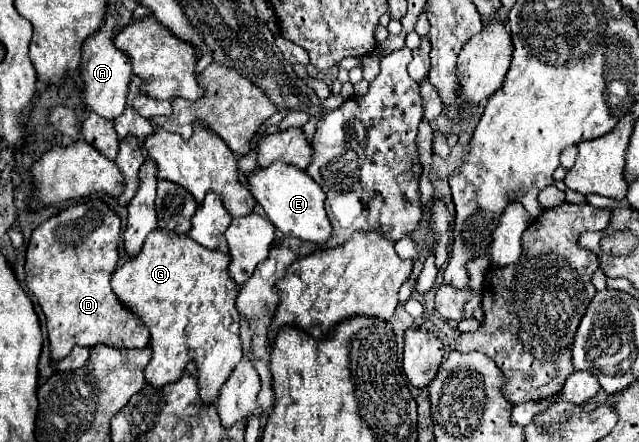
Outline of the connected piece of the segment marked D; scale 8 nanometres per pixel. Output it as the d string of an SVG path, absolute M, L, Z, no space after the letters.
M88 198L76 202L68 210L42 222L30 238L26 250L26 284L30 292L38 298L38 304L46 316L48 340L50 340L50 360L58 362L66 358L74 346L116 346L116 348L146 348L150 342L150 332L142 322L128 312L110 288L110 276L118 262L118 242L120 242L120 218L112 212L100 198Z

